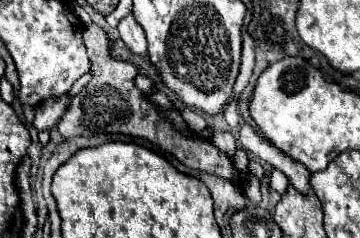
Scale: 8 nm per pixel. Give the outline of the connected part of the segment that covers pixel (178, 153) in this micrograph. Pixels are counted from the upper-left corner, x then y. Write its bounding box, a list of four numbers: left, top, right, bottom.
[58,25,246,185]

